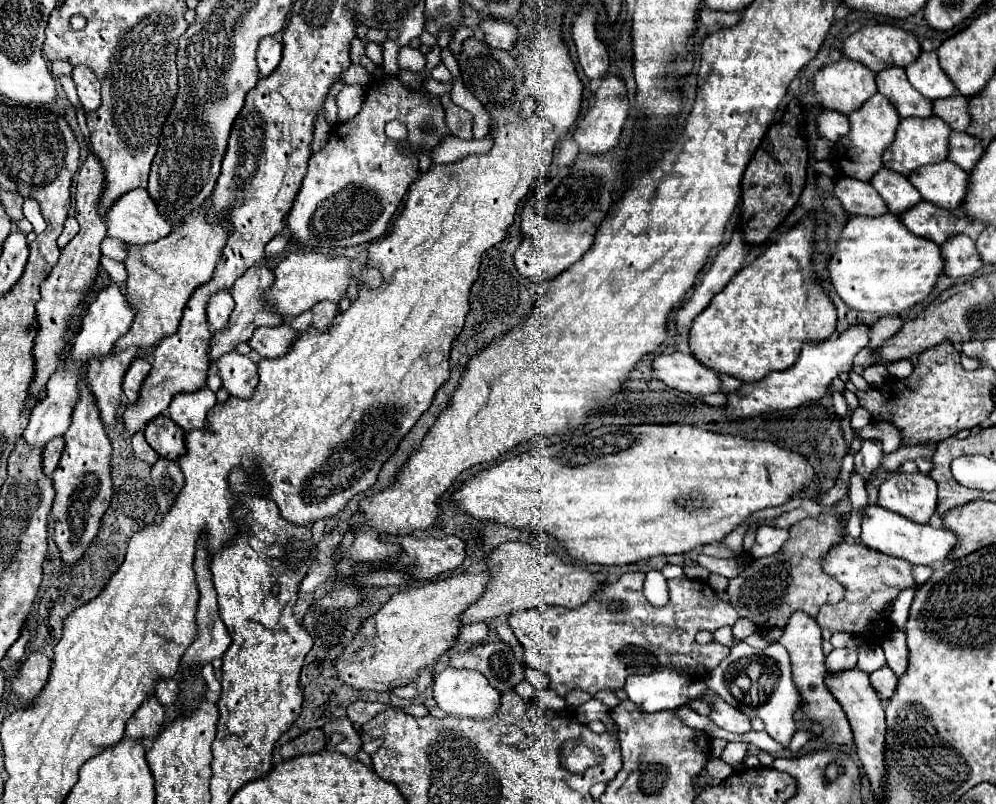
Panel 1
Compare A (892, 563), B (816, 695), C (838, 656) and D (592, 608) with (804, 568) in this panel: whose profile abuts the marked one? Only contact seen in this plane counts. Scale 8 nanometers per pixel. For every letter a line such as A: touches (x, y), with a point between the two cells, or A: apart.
A: touches (832, 577)
B: touches (800, 612)
C: apart
D: touches (734, 609)

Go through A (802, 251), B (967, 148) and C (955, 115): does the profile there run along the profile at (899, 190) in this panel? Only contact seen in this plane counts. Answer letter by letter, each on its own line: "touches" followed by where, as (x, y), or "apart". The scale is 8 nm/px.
A: apart
B: apart
C: apart

